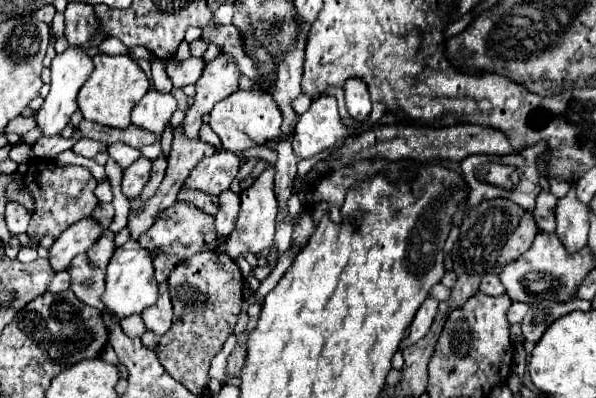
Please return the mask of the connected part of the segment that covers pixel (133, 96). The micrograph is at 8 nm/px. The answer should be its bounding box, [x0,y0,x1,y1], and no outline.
[77,52,149,128]

